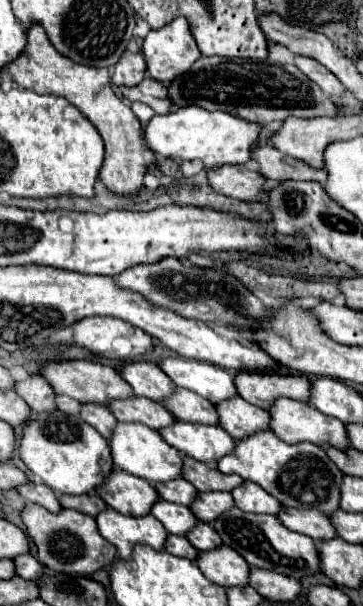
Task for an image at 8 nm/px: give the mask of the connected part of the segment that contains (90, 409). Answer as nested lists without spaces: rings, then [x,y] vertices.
[[[92,402],[82,404],[80,416],[82,416],[84,422],[88,422],[90,426],[94,426],[104,438],[110,438],[112,436],[112,430],[114,430],[114,426],[118,422],[118,420],[114,420],[112,412],[106,406],[92,404]]]

